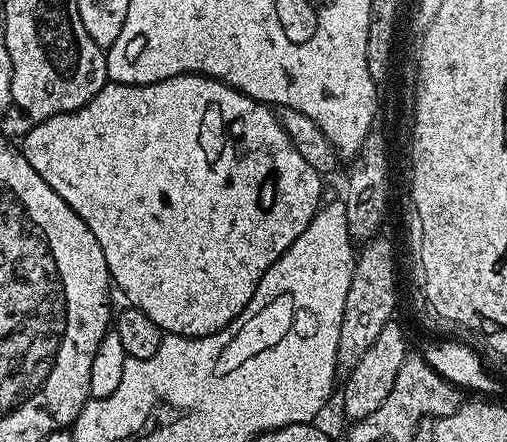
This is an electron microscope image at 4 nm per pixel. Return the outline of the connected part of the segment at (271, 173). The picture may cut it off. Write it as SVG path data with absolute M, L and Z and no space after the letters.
M203 74L176 76L172 80L160 80L148 86L112 86L110 83L105 83L99 90L99 94L95 94L95 98L91 98L91 102L87 106L74 112L55 114L46 120L36 121L28 134L19 140L19 150L27 158L27 162L31 162L31 170L35 170L35 174L39 174L39 178L43 178L43 182L47 182L47 186L51 186L51 190L55 190L55 194L59 194L59 198L63 198L63 202L67 202L67 206L71 206L71 210L75 210L75 214L79 214L79 218L83 218L83 222L87 222L91 234L95 234L95 242L99 242L99 246L103 250L103 258L107 258L109 279L115 285L116 291L118 288L129 299L126 301L132 307L143 310L143 314L147 314L147 318L151 318L151 322L155 322L155 326L159 326L162 333L170 336L210 336L226 328L244 310L247 302L251 302L251 294L255 294L263 274L267 274L270 266L289 249L291 242L295 242L295 238L299 238L299 234L303 234L303 230L307 230L311 218L323 203L323 197L321 197L322 173L309 167L307 158L303 158L303 154L299 154L299 150L295 150L291 138L287 136L283 126L277 120L276 111L270 105L263 104L260 100L253 100L249 96L242 96L236 88L223 86L221 81L208 79Z

